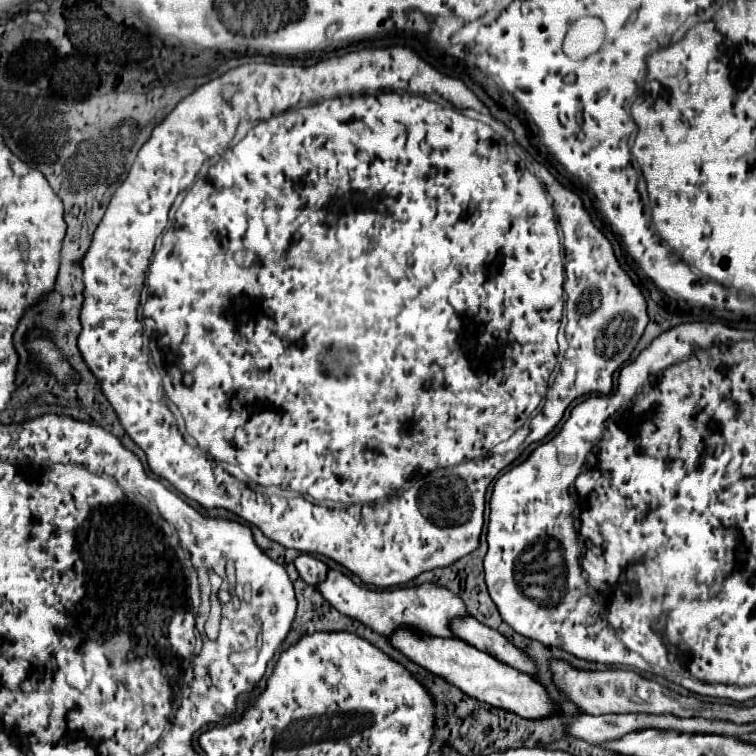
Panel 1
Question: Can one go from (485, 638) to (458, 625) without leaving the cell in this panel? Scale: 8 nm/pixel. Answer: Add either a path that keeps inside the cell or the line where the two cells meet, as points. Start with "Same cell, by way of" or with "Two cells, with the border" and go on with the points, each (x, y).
Same cell, by way of (472, 632)

